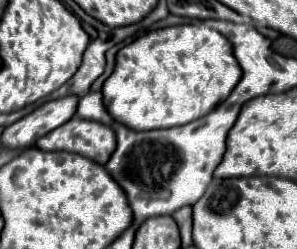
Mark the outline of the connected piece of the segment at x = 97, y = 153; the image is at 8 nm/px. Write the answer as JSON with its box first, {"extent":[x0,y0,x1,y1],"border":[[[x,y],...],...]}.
{"extent":[36,117,116,165],"border":[[[72,117],[64,125],[46,133],[36,145],[44,151],[70,151],[106,165],[116,149],[116,133],[96,121]]]}

